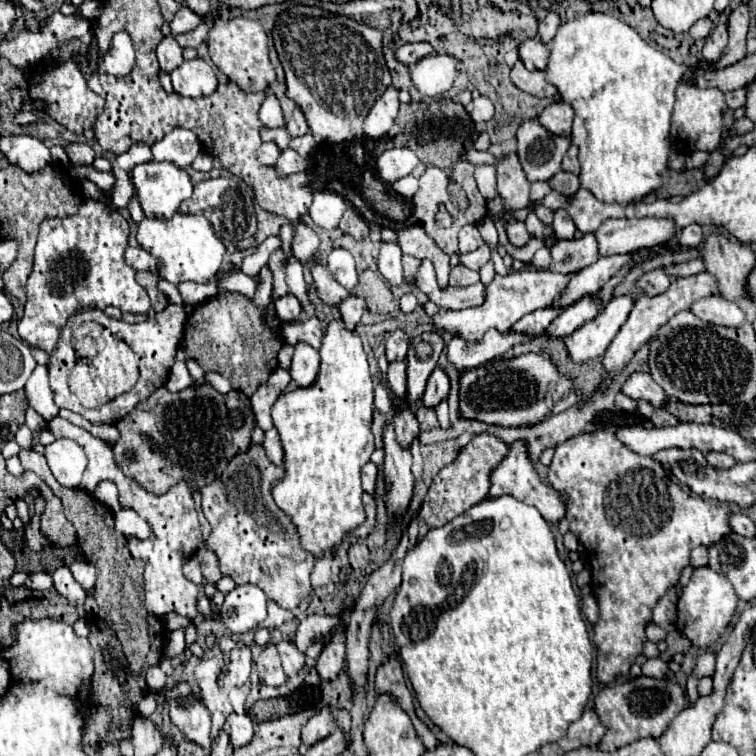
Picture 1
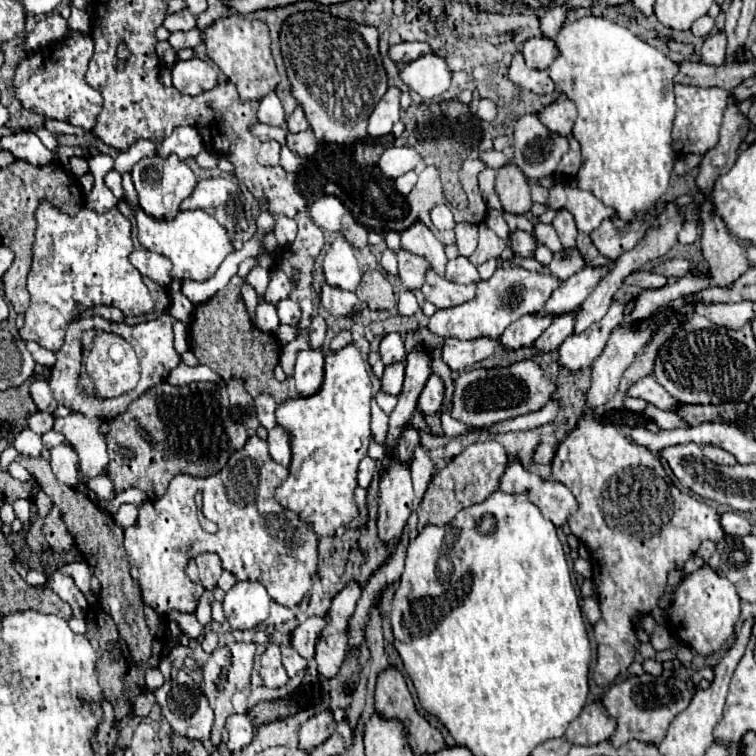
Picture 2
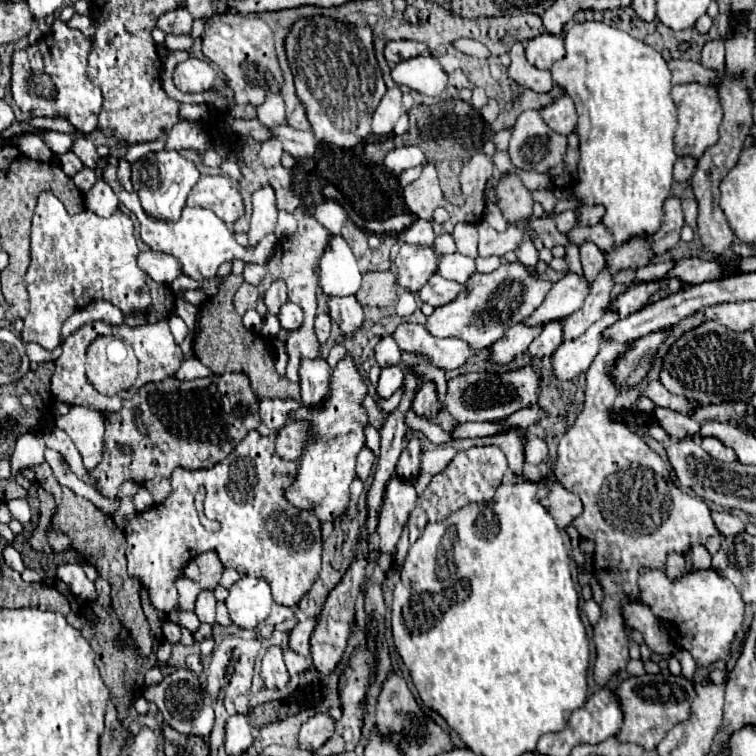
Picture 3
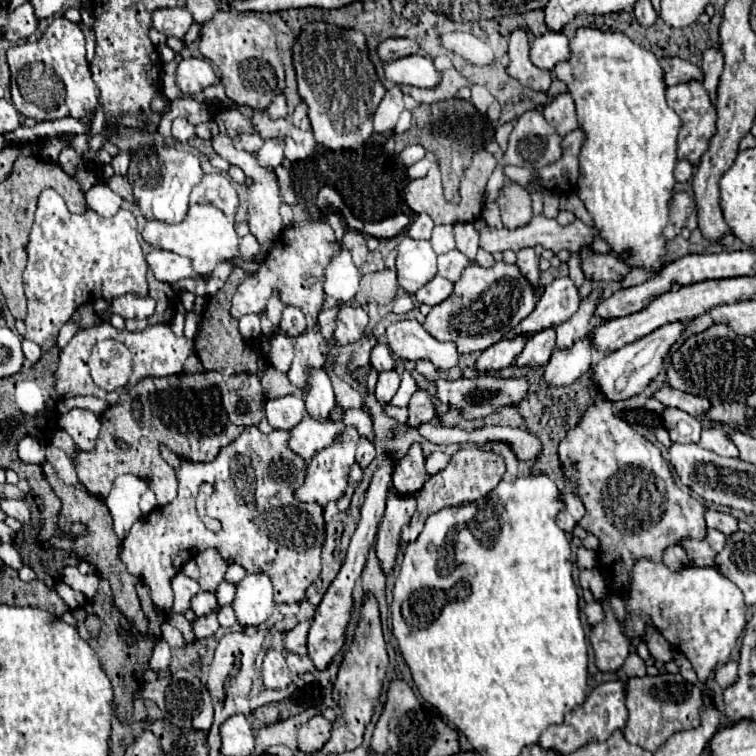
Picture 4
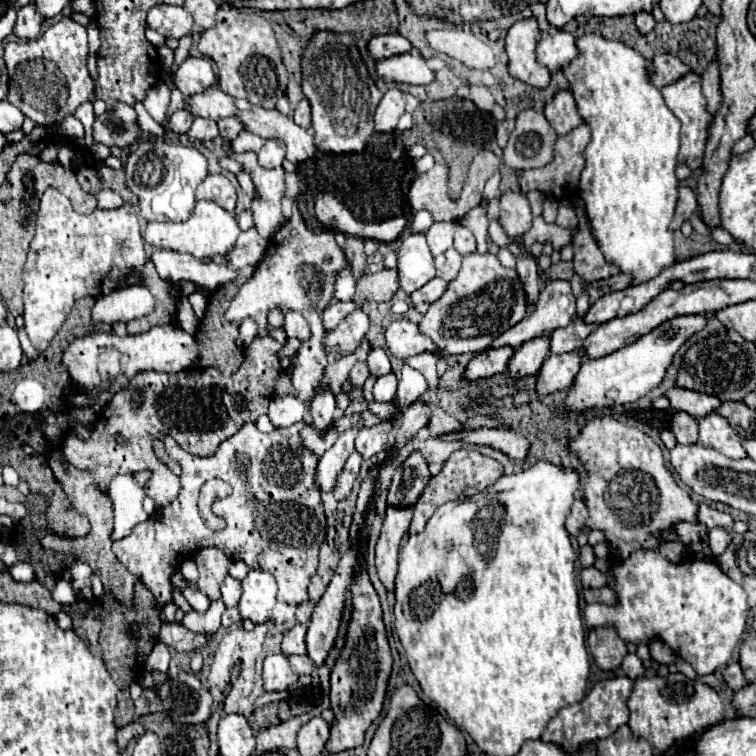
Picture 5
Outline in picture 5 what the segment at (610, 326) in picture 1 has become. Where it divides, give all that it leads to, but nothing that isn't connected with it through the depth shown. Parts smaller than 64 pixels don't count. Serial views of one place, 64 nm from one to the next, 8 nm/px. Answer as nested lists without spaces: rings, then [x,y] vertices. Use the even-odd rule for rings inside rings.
[[[574,350],[566,354],[550,354],[540,368],[536,392],[550,394],[562,388],[570,388],[574,384],[578,370],[582,368],[582,362],[584,362],[582,350]]]

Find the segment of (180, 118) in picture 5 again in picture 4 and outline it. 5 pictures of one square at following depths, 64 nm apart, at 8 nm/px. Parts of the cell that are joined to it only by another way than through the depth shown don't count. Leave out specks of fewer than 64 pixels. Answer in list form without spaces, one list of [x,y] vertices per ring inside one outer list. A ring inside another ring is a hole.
[[[176,118],[176,120],[172,122],[172,138],[174,138],[176,142],[182,142],[182,144],[186,144],[186,142],[194,140],[194,138],[196,138],[194,126],[192,126],[188,120]]]

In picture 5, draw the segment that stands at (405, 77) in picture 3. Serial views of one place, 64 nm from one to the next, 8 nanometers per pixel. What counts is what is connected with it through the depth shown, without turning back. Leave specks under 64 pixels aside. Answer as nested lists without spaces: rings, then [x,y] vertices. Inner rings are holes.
[[[418,50],[380,60],[376,72],[384,82],[406,82],[416,86],[426,86],[434,80],[434,72],[428,68],[426,60]]]

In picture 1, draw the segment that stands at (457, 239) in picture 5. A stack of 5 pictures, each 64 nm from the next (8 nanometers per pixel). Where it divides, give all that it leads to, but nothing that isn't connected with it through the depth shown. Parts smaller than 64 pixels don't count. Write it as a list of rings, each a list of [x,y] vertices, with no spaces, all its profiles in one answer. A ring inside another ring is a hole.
[[[464,226],[458,238],[460,238],[460,252],[472,252],[484,244],[476,226]]]

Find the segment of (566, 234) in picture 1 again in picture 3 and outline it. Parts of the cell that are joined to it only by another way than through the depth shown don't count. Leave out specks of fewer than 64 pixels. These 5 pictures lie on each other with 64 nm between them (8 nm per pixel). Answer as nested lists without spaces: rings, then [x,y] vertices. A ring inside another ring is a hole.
[[[566,210],[562,214],[556,216],[556,228],[562,232],[562,234],[568,234],[576,224],[576,214],[574,210]],[[568,244],[568,246],[566,246],[566,258],[568,258],[568,264],[570,264],[570,272],[578,272],[578,274],[582,274],[580,256],[578,256],[578,246]]]

